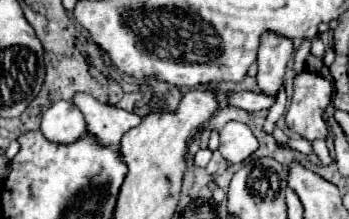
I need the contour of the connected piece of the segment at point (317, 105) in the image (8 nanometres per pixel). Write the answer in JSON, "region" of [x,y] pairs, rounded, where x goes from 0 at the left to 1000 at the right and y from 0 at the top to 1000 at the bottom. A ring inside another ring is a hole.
{"region":[[[868,320],[857,347],[845,347],[840,457],[817,521],[822,584],[868,621],[874,639],[937,630],[943,584],[926,548],[926,511],[948,475],[948,447],[948,374],[937,374],[926,347],[885,338],[880,320]]]}

